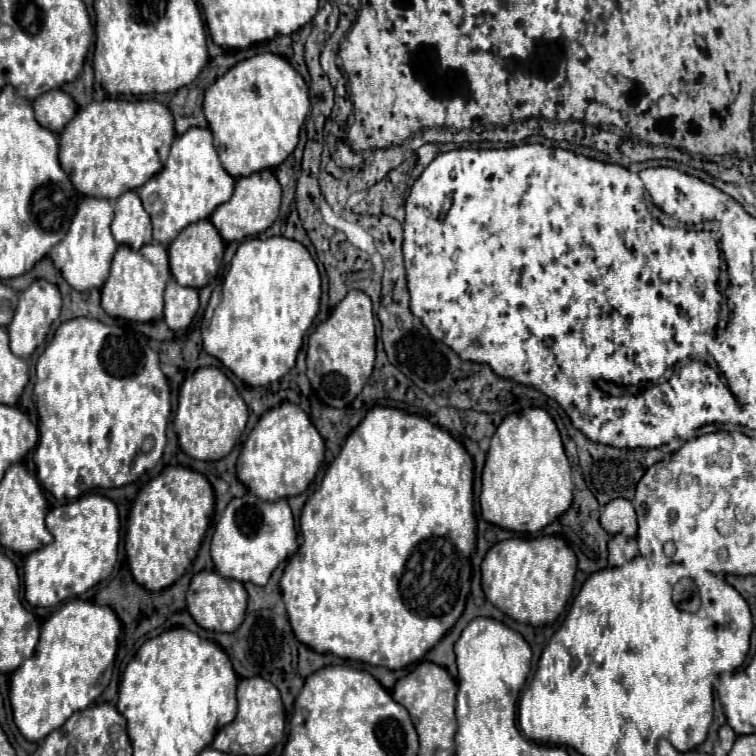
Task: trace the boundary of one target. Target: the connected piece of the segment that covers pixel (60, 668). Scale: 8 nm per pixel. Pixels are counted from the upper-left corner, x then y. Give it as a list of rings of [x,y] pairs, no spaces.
[[[68,600],[44,624],[34,654],[10,676],[14,722],[26,740],[38,742],[62,726],[76,710],[88,708],[108,686],[120,636],[120,620],[110,606]]]

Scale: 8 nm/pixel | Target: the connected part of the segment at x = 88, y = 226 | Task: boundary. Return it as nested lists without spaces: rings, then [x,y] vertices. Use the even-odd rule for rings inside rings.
[[[94,196],[84,198],[82,204],[78,206],[78,212],[70,224],[66,238],[50,250],[48,256],[52,258],[56,268],[62,270],[62,276],[68,280],[68,284],[74,290],[84,292],[90,288],[100,288],[106,282],[112,256],[118,248],[118,244],[114,242],[114,236],[110,232],[112,218],[114,218],[114,208],[112,208],[110,200],[94,198]]]

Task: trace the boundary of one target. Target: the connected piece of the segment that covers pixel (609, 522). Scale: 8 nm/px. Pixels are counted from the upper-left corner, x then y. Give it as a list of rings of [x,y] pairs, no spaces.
[[[616,498],[614,502],[608,502],[602,510],[600,524],[610,534],[626,534],[636,536],[636,512],[630,500]]]

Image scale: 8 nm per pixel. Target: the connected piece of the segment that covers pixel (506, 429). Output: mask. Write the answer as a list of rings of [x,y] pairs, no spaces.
[[[524,408],[508,414],[490,438],[490,450],[482,470],[480,506],[484,520],[514,532],[538,532],[572,504],[572,470],[564,454],[560,432],[544,408]]]

